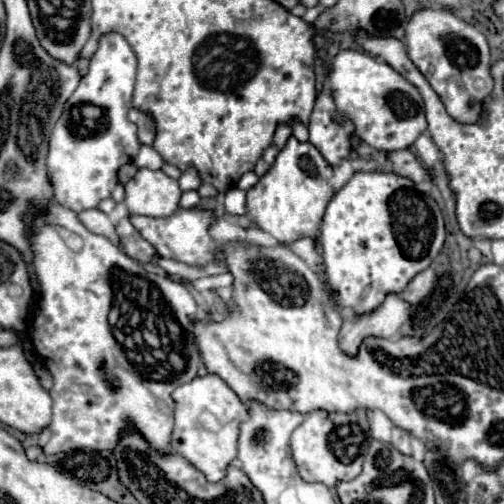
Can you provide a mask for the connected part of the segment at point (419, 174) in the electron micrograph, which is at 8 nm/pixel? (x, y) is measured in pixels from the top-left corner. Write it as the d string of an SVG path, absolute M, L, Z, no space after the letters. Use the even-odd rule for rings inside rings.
M401 149L401 151L391 151L387 153L387 159L393 165L393 173L401 175L401 177L409 177L411 181L419 183L419 181L429 181L427 171L421 167L421 163L417 161L417 157L409 151L409 149Z

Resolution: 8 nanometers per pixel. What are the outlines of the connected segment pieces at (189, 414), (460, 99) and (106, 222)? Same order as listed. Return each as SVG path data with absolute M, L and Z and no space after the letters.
M205 375L195 377L193 381L177 387L173 391L173 399L177 401L175 407L175 427L173 427L173 441L171 447L177 455L185 457L193 467L201 469L209 481L221 481L225 477L225 469L237 459L237 437L239 437L239 425L249 417L249 411L241 403L241 399L233 393L233 389L217 375Z
M421 9L407 21L405 47L413 65L427 77L433 91L445 103L449 115L459 123L475 123L481 115L481 101L493 89L487 39L449 9Z
M87 209L83 213L79 213L79 219L83 221L83 225L87 229L91 229L93 233L99 233L99 235L105 235L109 237L111 241L117 241L117 235L115 235L115 227L111 223L111 219L101 213L99 209Z

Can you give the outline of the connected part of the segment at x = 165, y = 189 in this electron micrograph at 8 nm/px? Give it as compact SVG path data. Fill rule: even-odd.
M139 169L137 175L125 183L125 207L129 215L167 217L179 209L179 183L163 171Z

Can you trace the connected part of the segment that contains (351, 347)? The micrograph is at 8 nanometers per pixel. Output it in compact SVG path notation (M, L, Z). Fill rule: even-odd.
M387 295L387 299L367 315L351 315L343 317L343 325L339 331L339 347L345 355L355 357L359 353L361 341L365 337L385 337L397 339L401 325L409 317L409 303L405 303L399 295Z

